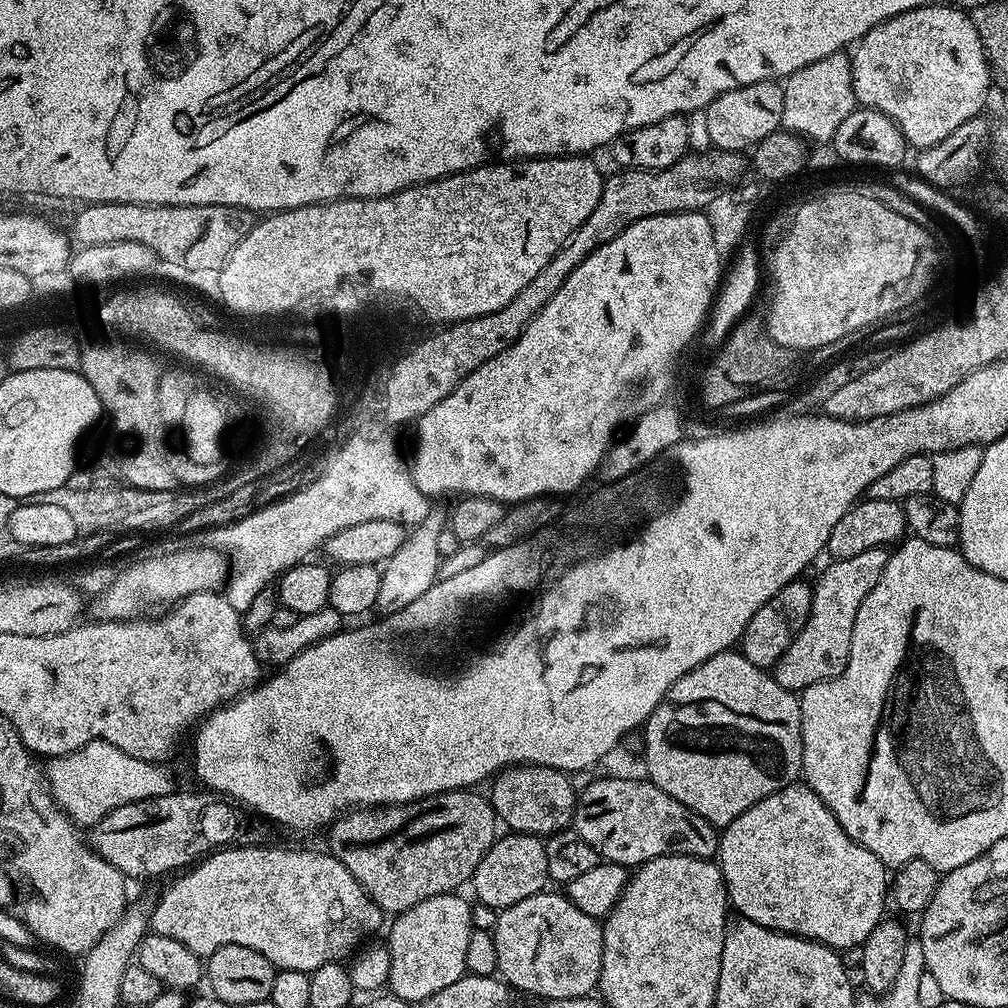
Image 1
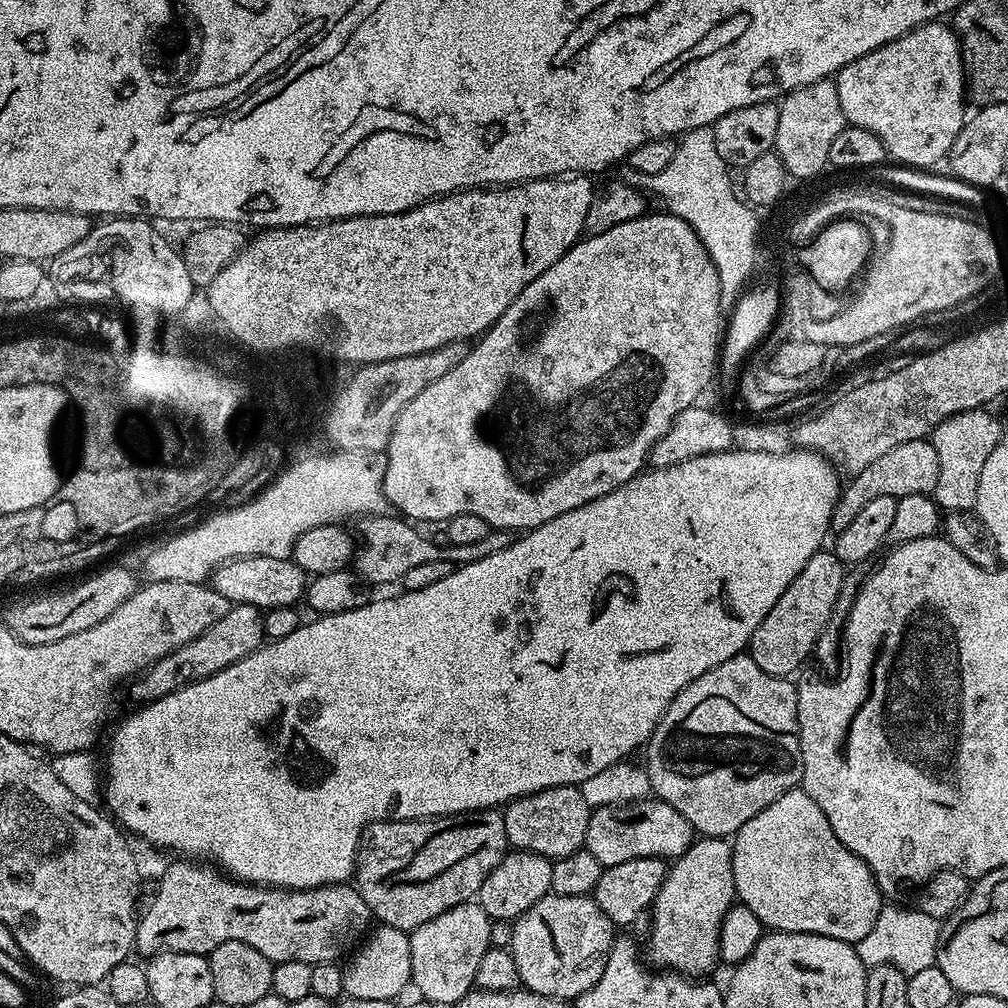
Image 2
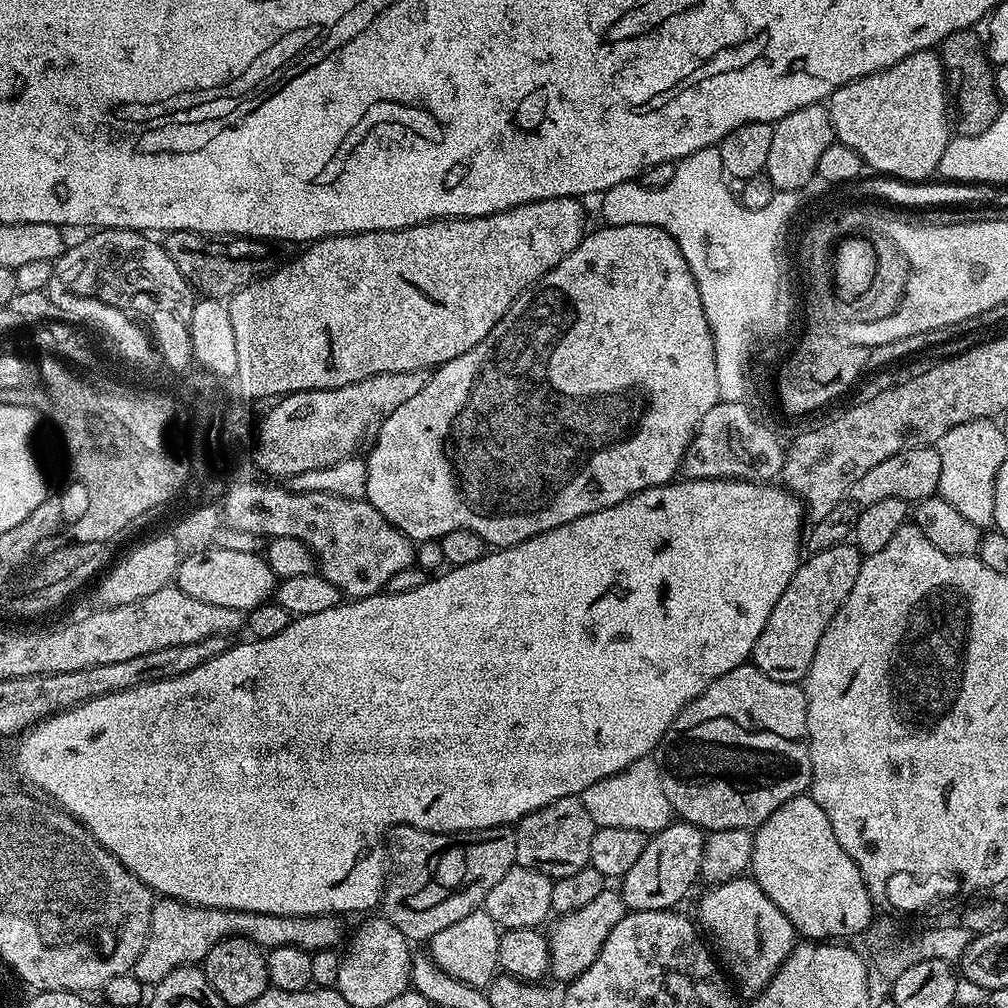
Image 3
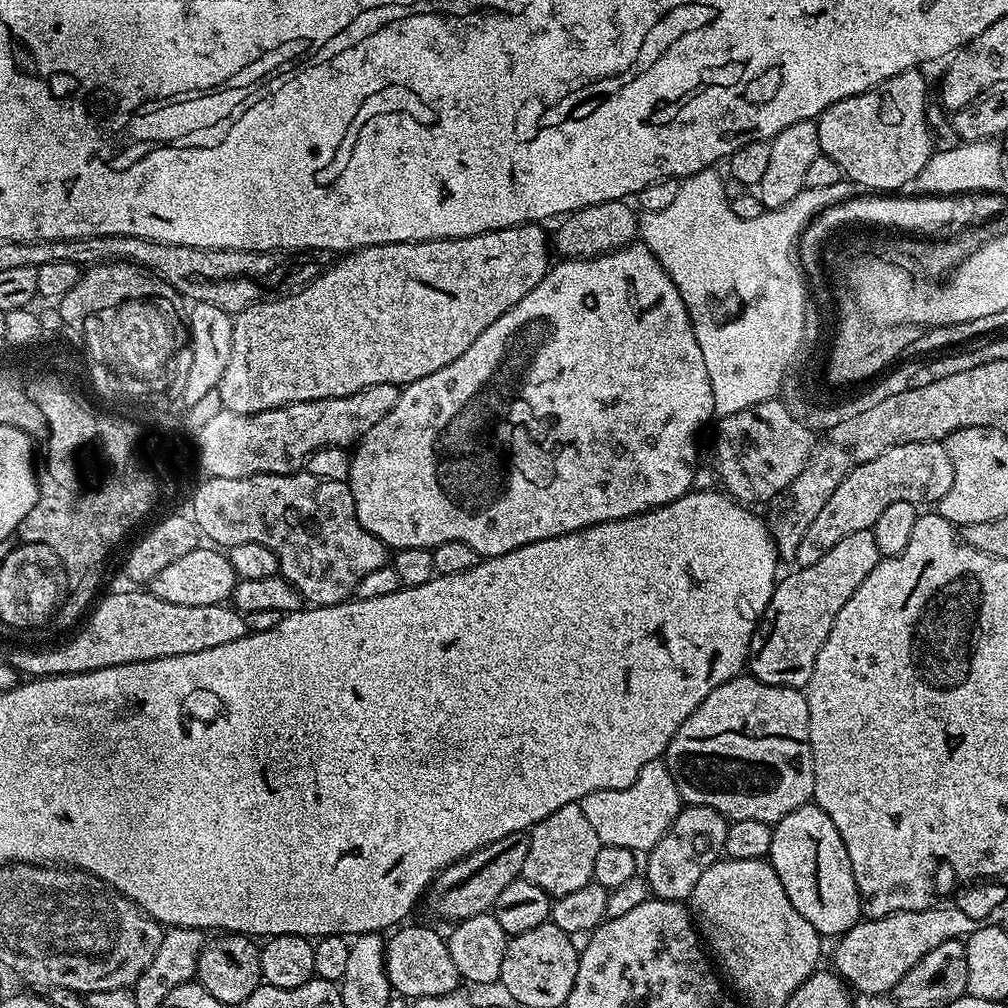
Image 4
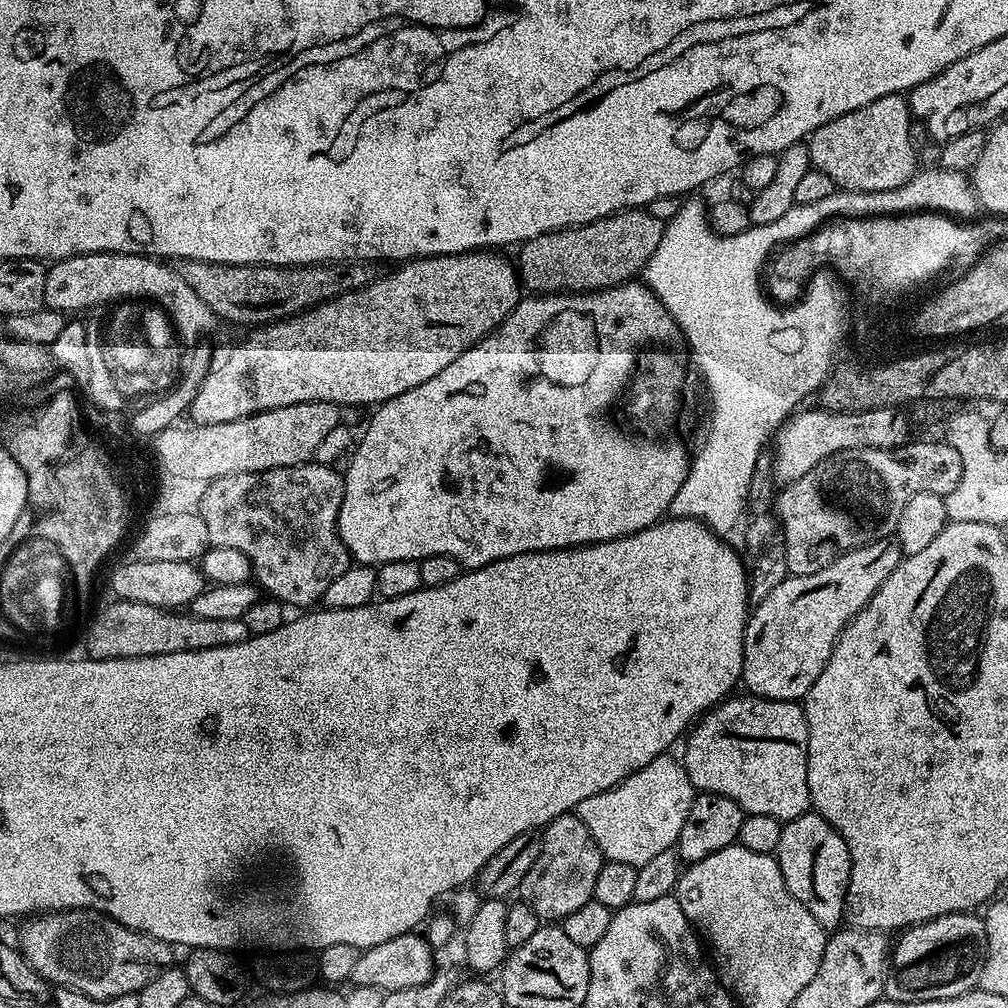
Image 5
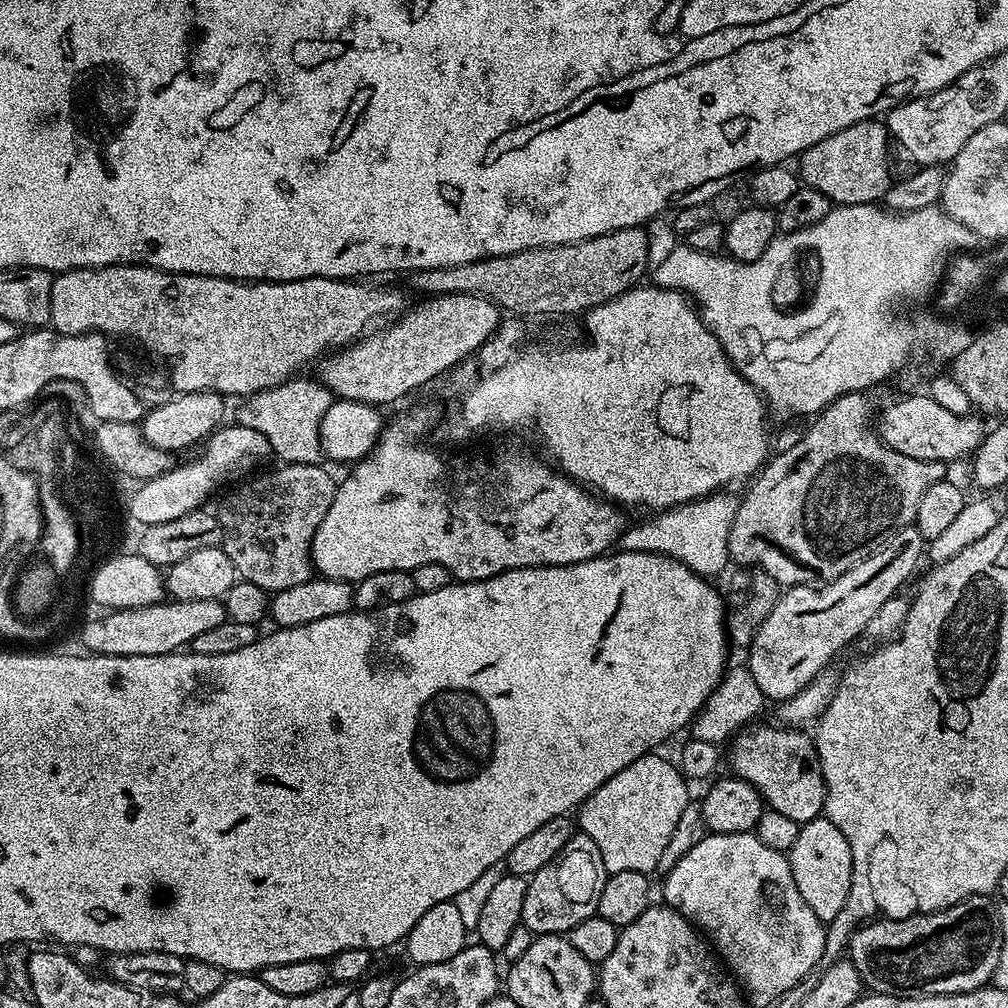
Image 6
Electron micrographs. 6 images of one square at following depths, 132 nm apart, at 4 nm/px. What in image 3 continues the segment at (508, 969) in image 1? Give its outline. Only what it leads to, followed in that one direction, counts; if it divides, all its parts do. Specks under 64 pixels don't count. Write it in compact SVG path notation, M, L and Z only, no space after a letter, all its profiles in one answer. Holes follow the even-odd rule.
M605 886L602 894L590 902L590 906L582 906L577 912L565 912L559 917L560 920L546 936L546 963L550 969L551 979L570 982L578 978L590 968L590 962L598 956L598 950L602 950L602 942L610 934L614 926L623 918L626 909L624 900L620 897L615 887Z

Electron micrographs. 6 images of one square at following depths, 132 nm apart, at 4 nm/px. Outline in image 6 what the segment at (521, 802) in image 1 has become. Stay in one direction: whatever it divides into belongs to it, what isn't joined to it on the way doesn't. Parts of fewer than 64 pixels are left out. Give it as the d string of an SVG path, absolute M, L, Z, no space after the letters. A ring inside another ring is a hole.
M577 831L528 880L526 902L522 902L520 922L525 924L536 936L559 936L567 934L578 922L586 922L586 918L596 915L598 898L602 894L602 886L606 879L602 854L592 838L584 832Z

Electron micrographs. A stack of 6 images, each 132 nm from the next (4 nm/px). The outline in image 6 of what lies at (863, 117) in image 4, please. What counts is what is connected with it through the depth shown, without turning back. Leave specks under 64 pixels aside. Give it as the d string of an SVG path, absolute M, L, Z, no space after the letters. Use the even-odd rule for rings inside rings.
M873 118L870 120L863 120L858 122L854 126L846 126L846 130L838 130L838 134L830 134L830 138L822 138L822 142L814 142L814 146L810 146L805 152L800 153L798 157L798 176L802 181L803 187L813 188L818 190L832 200L833 205L837 204L876 204L883 201L885 194L887 194L890 187L890 179L888 180L888 144L890 148L890 137L888 135L888 129L879 119Z

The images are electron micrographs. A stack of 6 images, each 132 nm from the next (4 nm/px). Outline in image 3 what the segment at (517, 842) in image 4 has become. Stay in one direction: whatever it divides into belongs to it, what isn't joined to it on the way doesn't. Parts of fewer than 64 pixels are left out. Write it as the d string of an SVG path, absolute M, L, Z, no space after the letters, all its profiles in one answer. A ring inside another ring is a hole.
M398 824L387 833L386 856L390 861L390 875L387 877L384 885L382 897L383 915L391 924L398 926L398 930L402 930L402 934L408 941L424 940L424 942L428 942L431 941L434 934L438 934L438 930L446 930L446 926L454 926L454 922L462 922L462 918L466 918L466 914L477 911L483 905L486 894L490 894L490 890L494 890L497 882L516 864L516 834L508 826L483 828L477 832L427 832L421 828L412 828L409 824Z

